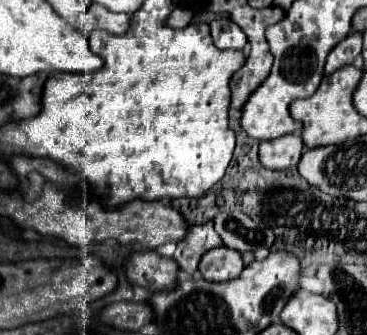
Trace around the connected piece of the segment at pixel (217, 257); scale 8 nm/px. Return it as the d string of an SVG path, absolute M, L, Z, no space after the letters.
M219 247L219 249L211 249L209 253L205 253L205 257L199 263L199 271L205 279L209 281L231 281L233 277L241 275L241 269L245 269L245 263L241 259L241 253L227 249L227 247Z

